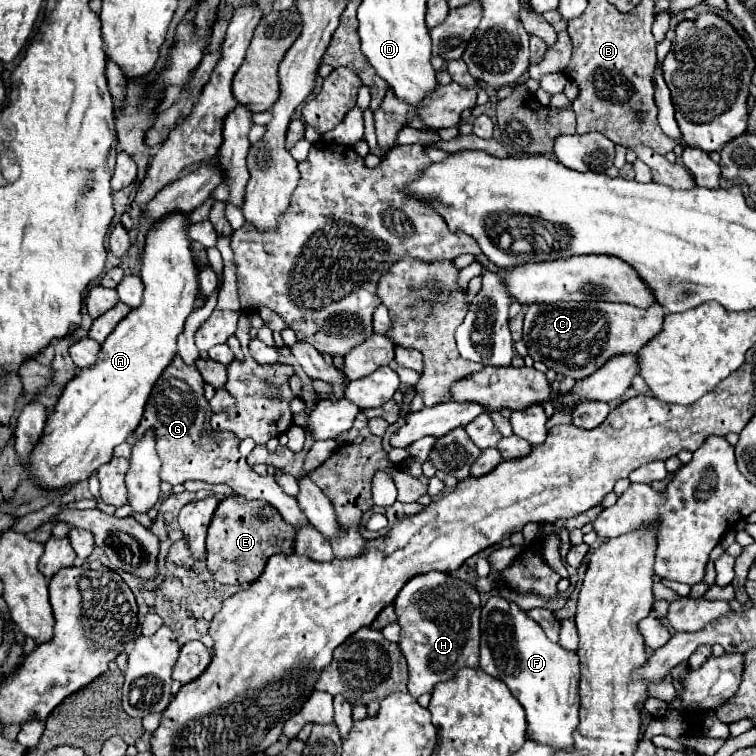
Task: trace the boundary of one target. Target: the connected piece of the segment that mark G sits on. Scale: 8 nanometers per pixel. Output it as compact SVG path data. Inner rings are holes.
M175 356L171 360L171 364L165 368L165 372L159 376L159 380L155 382L151 396L145 404L145 412L143 418L139 422L139 428L135 430L135 440L139 440L147 430L155 430L157 436L157 454L161 458L161 480L169 482L169 484L183 484L187 480L203 480L203 482L221 482L227 484L229 488L233 488L235 494L243 496L243 498L261 498L267 500L271 506L275 506L283 520L287 520L291 526L303 526L309 524L309 520L303 516L303 512L299 510L299 504L293 496L285 494L279 484L275 482L273 476L259 476L253 472L253 468L247 464L246 458L239 454L239 438L233 432L223 432L223 434L209 434L209 418L211 418L211 406L207 404L205 396L203 396L203 378L199 376L199 370L195 366L187 366L181 356Z

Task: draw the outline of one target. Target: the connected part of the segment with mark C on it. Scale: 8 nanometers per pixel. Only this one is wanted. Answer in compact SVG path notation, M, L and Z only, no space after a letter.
M575 302L575 304L531 304L523 322L523 342L535 362L543 362L557 374L583 380L599 370L609 358L631 354L643 348L663 330L665 310L659 304L635 308L613 302Z

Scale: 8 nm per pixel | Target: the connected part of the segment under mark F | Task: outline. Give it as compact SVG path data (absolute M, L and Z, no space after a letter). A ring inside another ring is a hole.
M501 596L489 598L481 612L481 654L479 666L487 674L503 680L511 694L525 708L527 716L527 738L537 744L551 746L555 752L567 750L573 742L573 732L579 720L579 658L575 652L565 650L563 646L551 642L545 632L525 616L525 612L515 604Z

